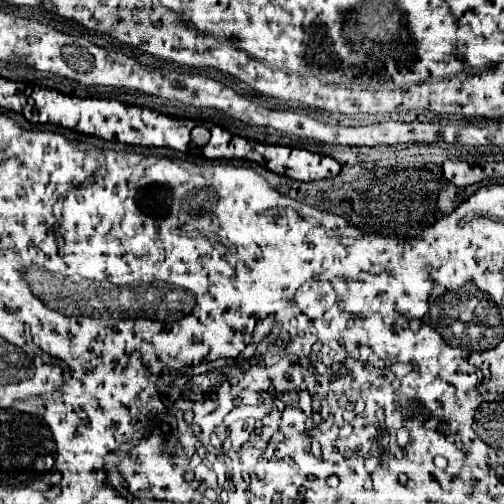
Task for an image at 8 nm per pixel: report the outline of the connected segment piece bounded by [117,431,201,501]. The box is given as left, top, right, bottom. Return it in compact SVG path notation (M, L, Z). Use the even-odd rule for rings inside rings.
M155 431L147 439L143 439L131 453L117 465L117 469L125 475L127 479L127 489L131 491L133 497L151 497L151 499L169 499L169 501L195 501L201 491L201 483L193 483L187 479L185 469L175 467L173 457L165 457L161 451L161 433Z

